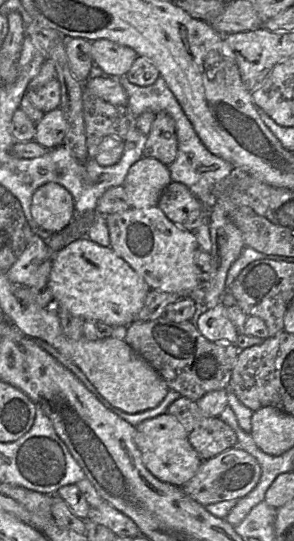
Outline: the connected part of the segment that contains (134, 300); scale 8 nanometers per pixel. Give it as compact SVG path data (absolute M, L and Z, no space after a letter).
M87 237L77 239L54 254L49 277L55 307L67 310L85 321L103 322L112 327L126 326L137 320L150 287L111 247L103 247Z

